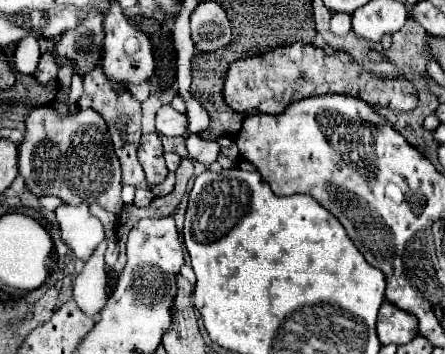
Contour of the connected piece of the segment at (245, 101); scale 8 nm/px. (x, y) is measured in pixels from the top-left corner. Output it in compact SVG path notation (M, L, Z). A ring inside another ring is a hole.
M293 43L285 47L275 47L265 55L255 55L239 59L229 65L223 97L225 103L239 113L259 111L259 113L281 113L291 101L299 101L311 95L341 93L363 99L371 105L391 107L395 111L413 111L417 107L417 91L413 81L405 77L387 77L365 71L359 63L353 61L349 53L327 55L321 47L307 43Z

